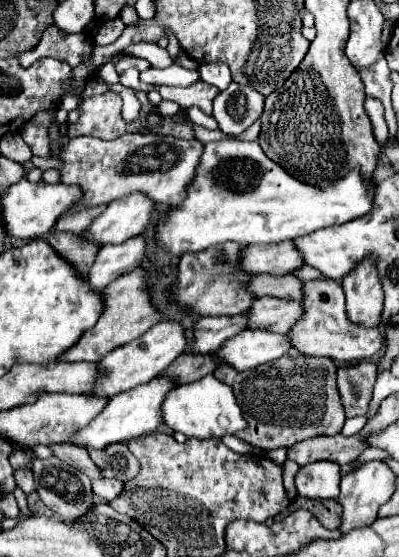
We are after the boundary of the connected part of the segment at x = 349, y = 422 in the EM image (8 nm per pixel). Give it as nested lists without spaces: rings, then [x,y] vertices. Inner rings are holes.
[[[366,416],[346,419],[344,423],[344,428],[341,430],[341,434],[345,436],[352,436],[357,434],[366,425],[367,421],[368,420]]]

